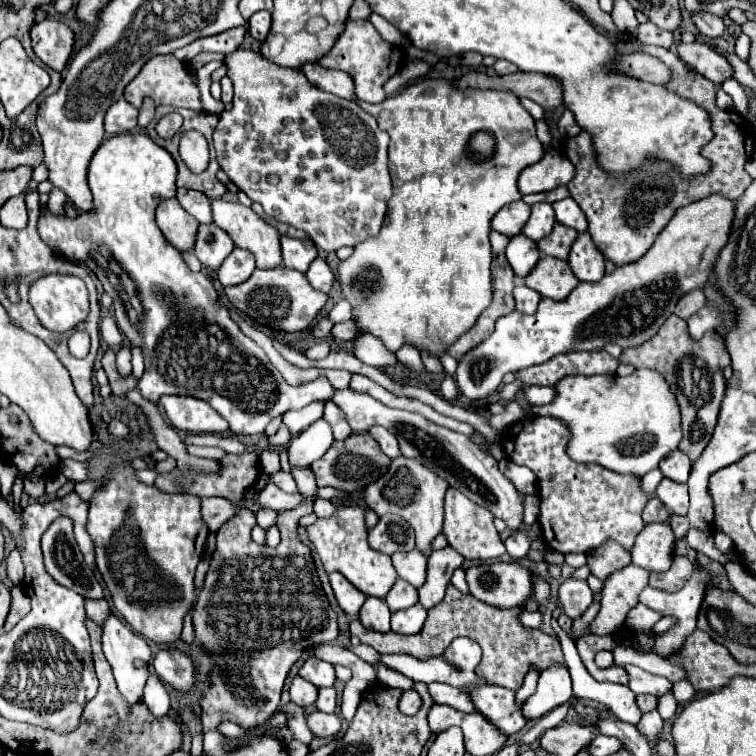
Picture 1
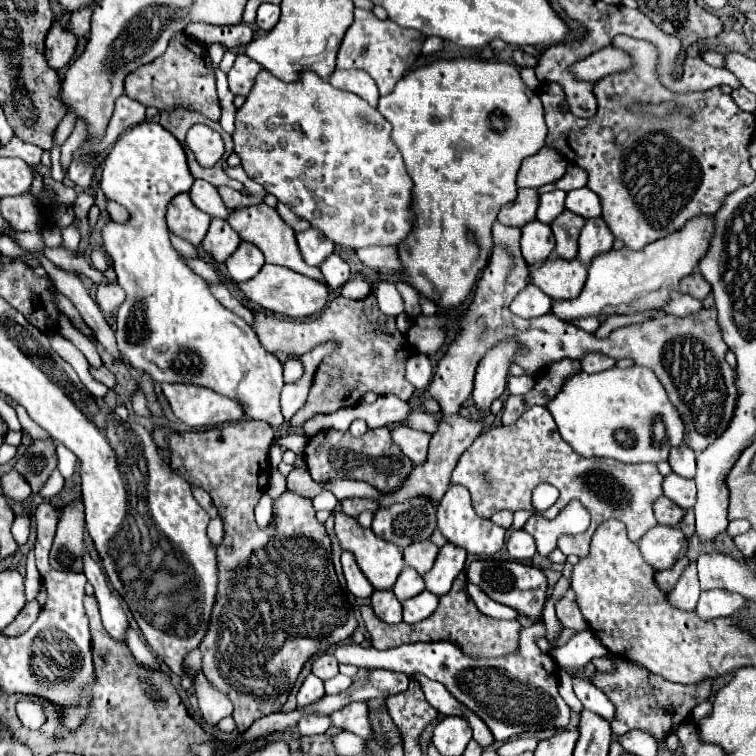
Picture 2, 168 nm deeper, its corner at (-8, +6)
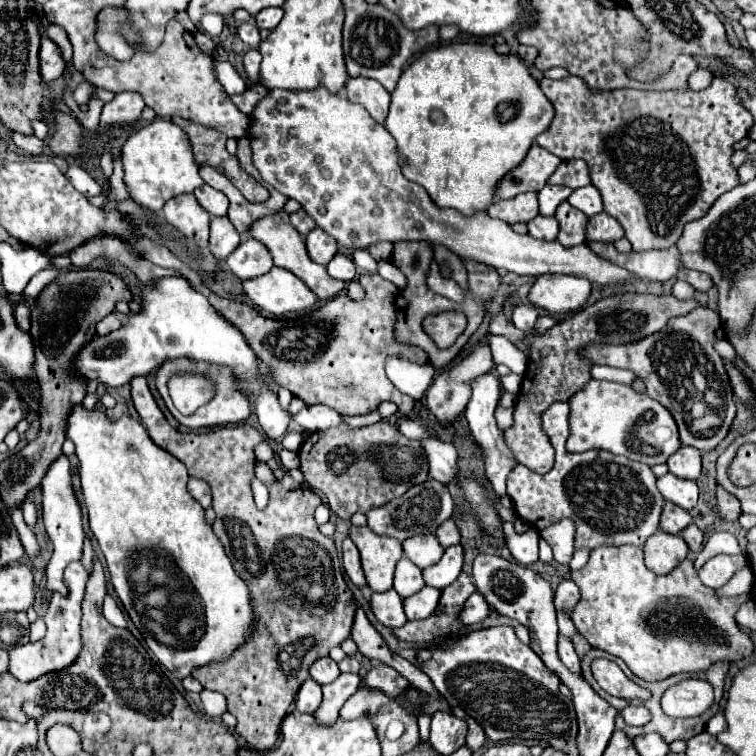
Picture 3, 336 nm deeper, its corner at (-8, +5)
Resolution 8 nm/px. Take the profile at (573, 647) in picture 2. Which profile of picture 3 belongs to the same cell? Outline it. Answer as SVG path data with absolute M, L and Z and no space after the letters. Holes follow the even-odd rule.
M557 613L557 621L559 621L559 633L565 635L567 639L573 639L573 635L577 633L577 629L575 629L571 617L565 615L565 613Z

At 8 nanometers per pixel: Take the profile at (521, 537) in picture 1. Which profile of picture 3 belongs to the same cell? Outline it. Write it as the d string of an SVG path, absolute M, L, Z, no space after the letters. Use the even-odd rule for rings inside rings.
M505 521L503 533L505 533L507 549L511 551L511 555L515 557L517 563L531 565L539 559L539 533L535 529L529 529L523 535L519 535L519 533L515 533L513 523Z

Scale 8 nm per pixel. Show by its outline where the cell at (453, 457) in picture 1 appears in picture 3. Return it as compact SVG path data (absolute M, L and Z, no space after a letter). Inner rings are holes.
M565 517L545 529L539 531L541 539L545 539L551 549L553 549L553 557L559 563L569 563L573 557L573 539L575 539L575 521Z

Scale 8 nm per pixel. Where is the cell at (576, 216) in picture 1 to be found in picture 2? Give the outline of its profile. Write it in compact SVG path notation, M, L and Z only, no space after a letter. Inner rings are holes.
M581 188L581 190L567 192L565 206L567 206L567 210L571 210L571 212L587 218L587 220L601 216L599 196L595 192L591 192L589 188Z

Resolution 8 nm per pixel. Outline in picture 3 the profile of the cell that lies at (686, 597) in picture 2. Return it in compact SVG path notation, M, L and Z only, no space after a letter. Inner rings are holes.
M713 533L709 537L709 541L703 545L703 549L697 553L697 559L693 563L695 569L699 571L705 561L709 561L711 557L715 557L719 553L729 553L729 555L741 553L741 549L737 545L737 539L731 533Z

